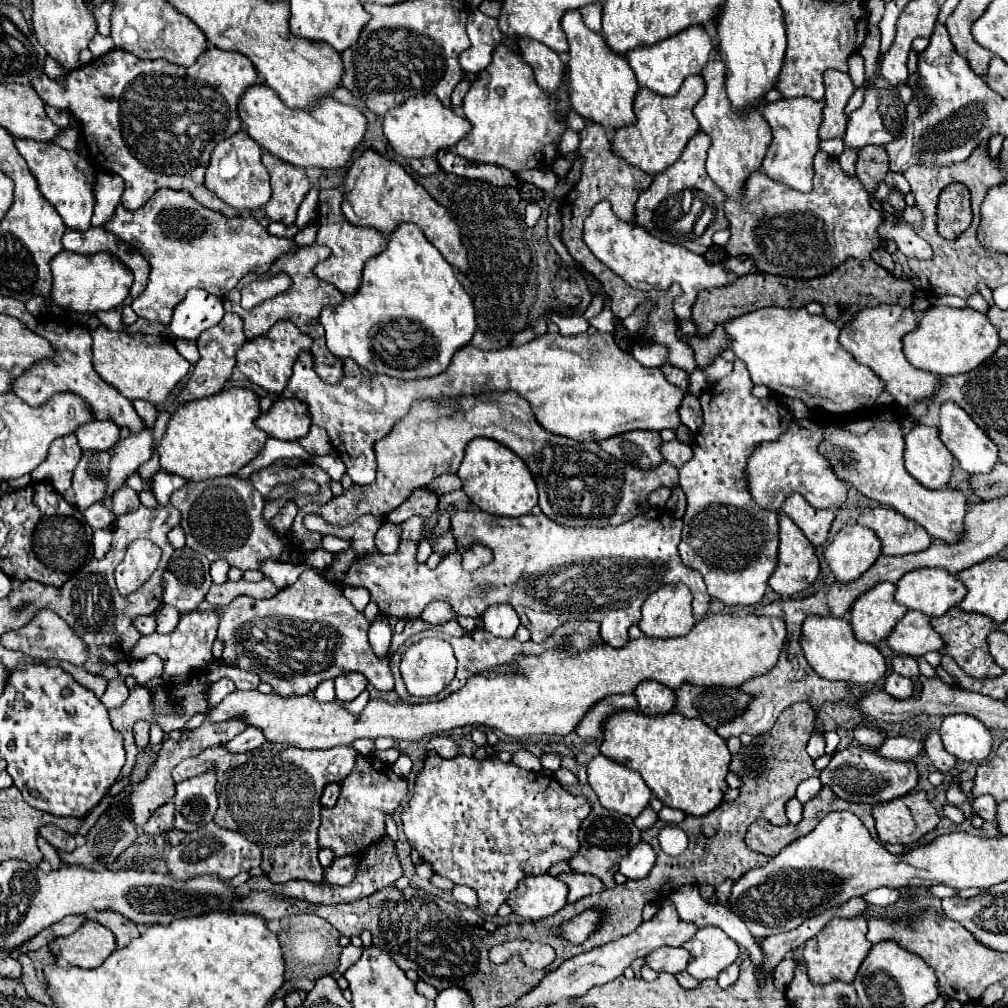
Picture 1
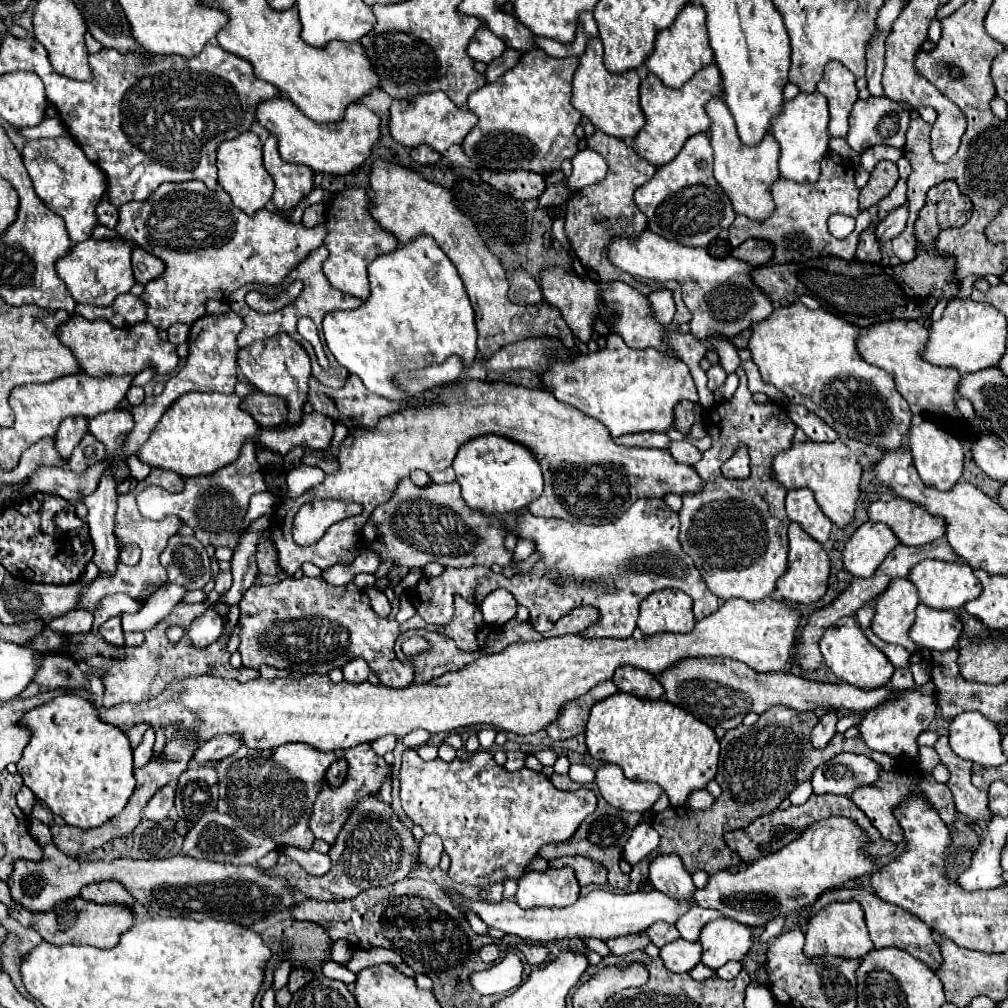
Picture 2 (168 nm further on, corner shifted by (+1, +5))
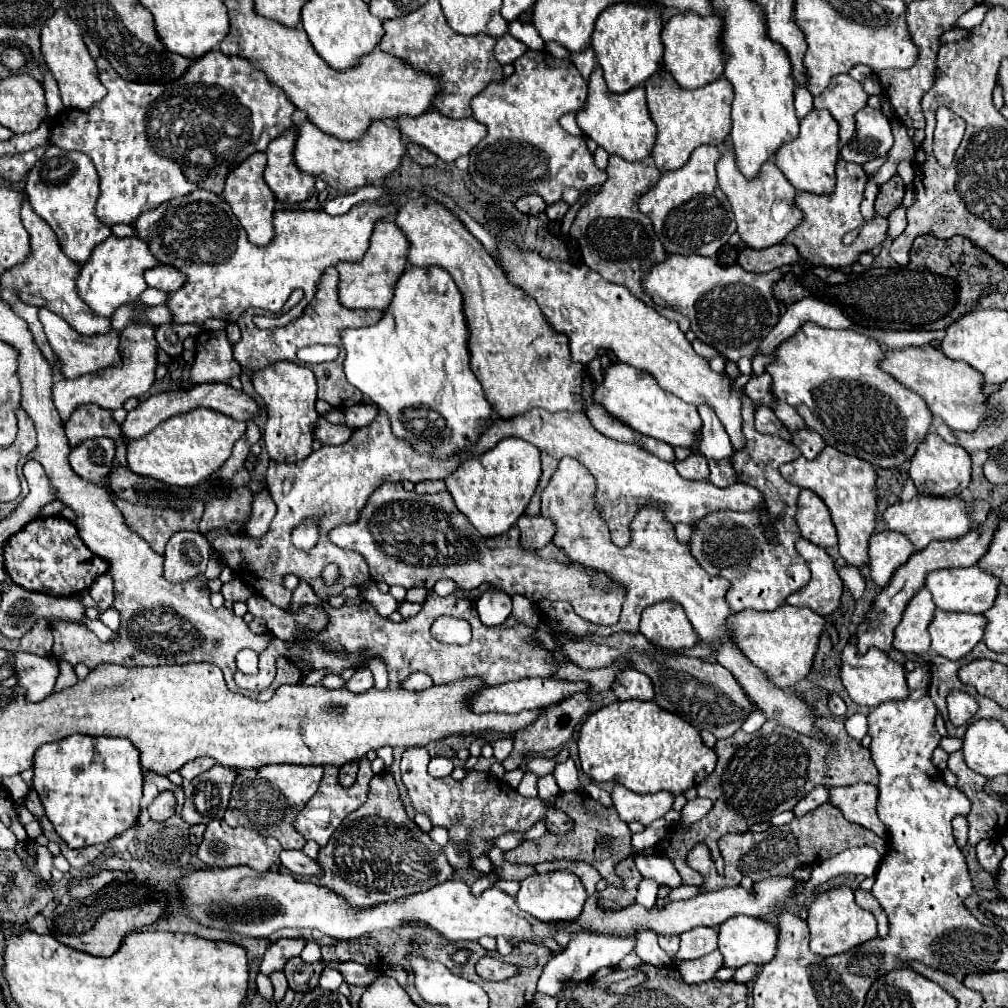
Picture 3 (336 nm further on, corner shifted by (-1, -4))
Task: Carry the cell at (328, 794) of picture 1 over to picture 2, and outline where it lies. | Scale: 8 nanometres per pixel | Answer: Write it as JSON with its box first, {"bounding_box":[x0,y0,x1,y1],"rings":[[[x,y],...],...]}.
{"bounding_box":[327,758,347,786],"rings":[[[339,758],[337,762],[333,762],[333,766],[327,770],[327,782],[333,786],[341,786],[347,774],[347,760]]]}

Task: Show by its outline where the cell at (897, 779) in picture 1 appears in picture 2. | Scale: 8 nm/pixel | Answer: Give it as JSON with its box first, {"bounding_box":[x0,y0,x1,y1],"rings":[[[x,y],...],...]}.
{"bounding_box":[811,754,881,796],"rings":[[[839,754],[819,766],[811,778],[813,794],[849,796],[857,784],[871,784],[879,776],[881,766],[861,754]]]}

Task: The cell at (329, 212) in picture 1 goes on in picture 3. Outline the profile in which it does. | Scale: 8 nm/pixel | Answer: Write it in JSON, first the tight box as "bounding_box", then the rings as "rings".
{"bounding_box":[339,219,409,309],"rings":[[[379,219],[373,235],[371,245],[365,251],[363,259],[357,263],[339,263],[339,299],[349,309],[385,309],[393,299],[393,283],[407,267],[407,251],[409,243],[399,227],[387,219]]]}

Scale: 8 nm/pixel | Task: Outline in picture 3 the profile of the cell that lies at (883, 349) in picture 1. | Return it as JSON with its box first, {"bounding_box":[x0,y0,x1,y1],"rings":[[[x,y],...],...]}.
{"bounding_box":[879,345,987,431],"rings":[[[933,345],[925,347],[903,347],[901,351],[887,351],[881,359],[879,367],[893,375],[899,383],[903,383],[907,389],[915,391],[923,397],[929,411],[943,419],[951,429],[957,431],[973,431],[987,415],[987,397],[983,397],[983,377],[979,371],[969,367],[967,363],[955,363],[951,359],[945,359],[943,353],[939,353]]]}

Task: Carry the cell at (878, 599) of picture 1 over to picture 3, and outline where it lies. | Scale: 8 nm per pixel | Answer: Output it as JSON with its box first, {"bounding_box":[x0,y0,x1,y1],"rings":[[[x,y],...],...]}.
{"bounding_box":[893,587,935,655],"rings":[[[923,587],[919,593],[911,597],[903,611],[901,623],[895,627],[893,647],[901,653],[923,655],[929,651],[929,633],[927,625],[933,617],[935,603],[931,601],[931,593]]]}

